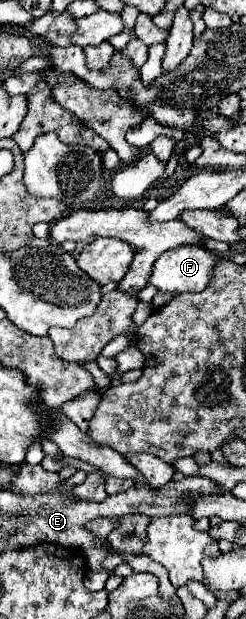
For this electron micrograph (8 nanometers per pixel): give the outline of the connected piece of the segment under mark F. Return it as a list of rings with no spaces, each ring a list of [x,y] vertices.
[[[176,247],[156,259],[150,283],[160,293],[172,295],[202,291],[212,277],[214,261],[214,255],[204,247]]]

